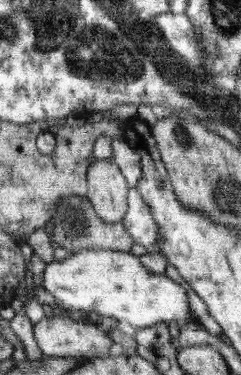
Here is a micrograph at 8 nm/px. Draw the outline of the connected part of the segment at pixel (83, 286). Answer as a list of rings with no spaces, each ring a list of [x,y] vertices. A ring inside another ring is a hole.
[[[85,249],[72,252],[63,261],[54,259],[46,265],[40,285],[40,289],[45,289],[54,297],[58,306],[65,307],[76,316],[96,312],[106,321],[128,321],[137,331],[154,327],[158,322],[176,323],[181,328],[185,328],[187,323],[198,322],[189,309],[186,290],[166,274],[152,274],[147,271],[140,258],[127,251]]]

